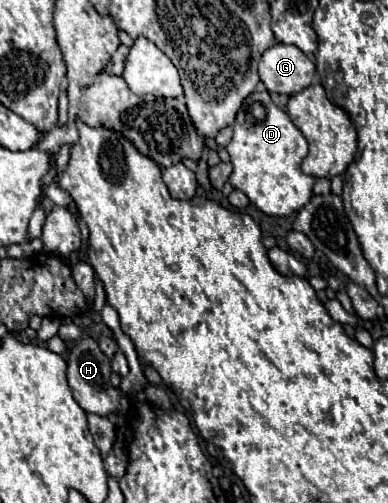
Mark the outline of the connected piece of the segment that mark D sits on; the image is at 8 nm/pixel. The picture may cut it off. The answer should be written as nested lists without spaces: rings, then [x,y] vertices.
[[[259,85],[259,89],[243,101],[227,151],[233,163],[229,183],[243,191],[249,201],[265,215],[287,217],[309,203],[315,179],[301,171],[301,161],[307,155],[307,141],[303,133],[291,123],[289,115],[271,101],[269,91],[263,89],[263,85]]]

